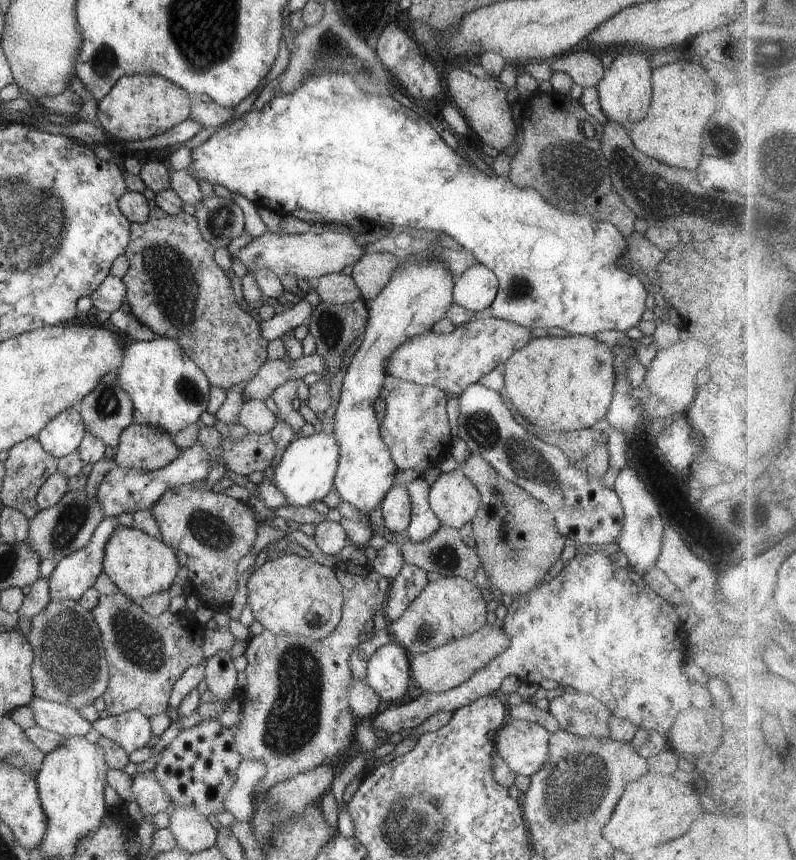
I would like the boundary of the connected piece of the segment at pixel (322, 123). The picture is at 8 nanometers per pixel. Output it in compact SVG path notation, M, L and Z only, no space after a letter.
M327 71L308 77L302 84L290 94L274 97L260 110L251 108L217 132L214 132L200 146L191 150L190 166L187 173L195 180L208 180L210 184L220 184L228 188L234 194L241 194L254 202L257 207L264 207L280 214L281 217L290 215L295 210L303 210L319 215L326 221L351 221L358 219L365 221L373 228L380 229L387 226L404 226L416 230L433 230L444 232L452 236L464 249L475 256L478 263L487 266L499 280L494 302L488 311L495 319L510 321L523 326L535 334L546 333L550 328L562 328L568 334L594 337L597 332L604 330L621 330L626 332L634 328L640 322L645 311L647 290L639 280L637 271L629 272L618 266L620 256L626 255L626 242L623 234L610 223L594 221L592 217L576 216L554 208L551 203L545 201L538 191L534 189L522 189L511 183L508 179L496 176L486 176L482 171L470 166L460 157L453 148L450 148L435 130L416 112L408 110L392 97L369 95L362 92L356 81L347 74Z

